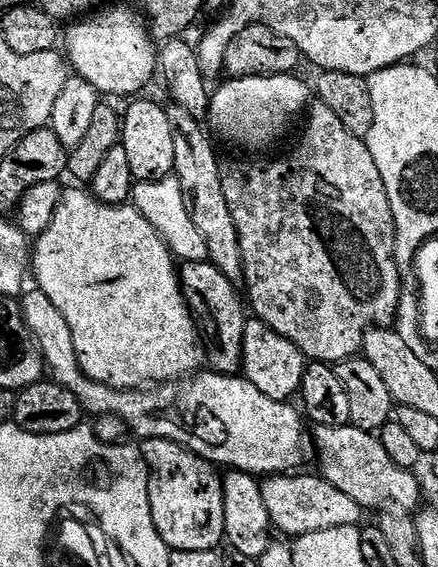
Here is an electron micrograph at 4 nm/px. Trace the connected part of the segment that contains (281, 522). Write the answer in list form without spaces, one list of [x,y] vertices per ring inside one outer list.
[[[269,475],[261,481],[263,501],[267,503],[267,515],[271,515],[274,530],[289,539],[311,535],[315,531],[331,531],[331,527],[351,527],[362,524],[363,510],[351,495],[331,487],[320,475],[297,477],[301,475]]]

